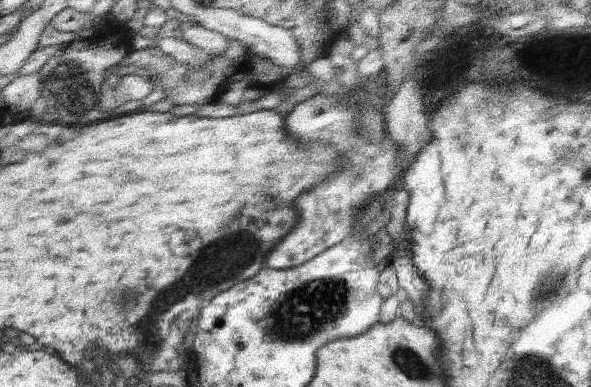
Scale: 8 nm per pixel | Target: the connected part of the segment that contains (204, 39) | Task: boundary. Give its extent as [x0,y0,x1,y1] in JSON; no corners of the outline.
[177,21,230,56]

